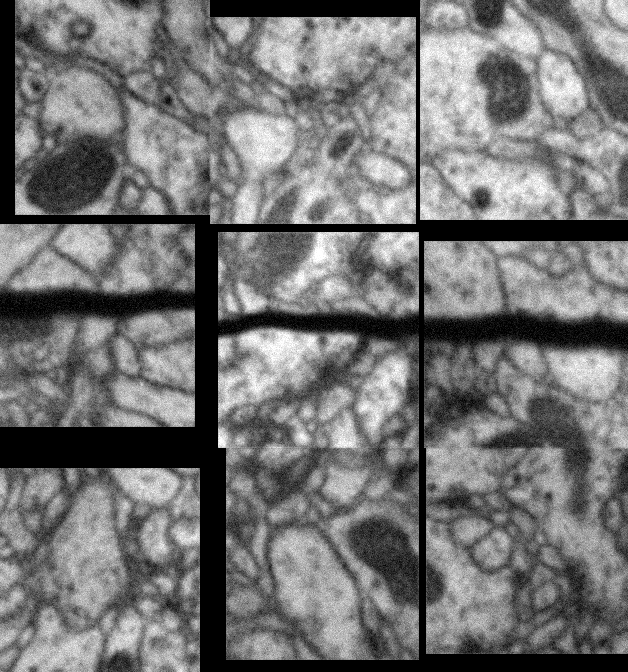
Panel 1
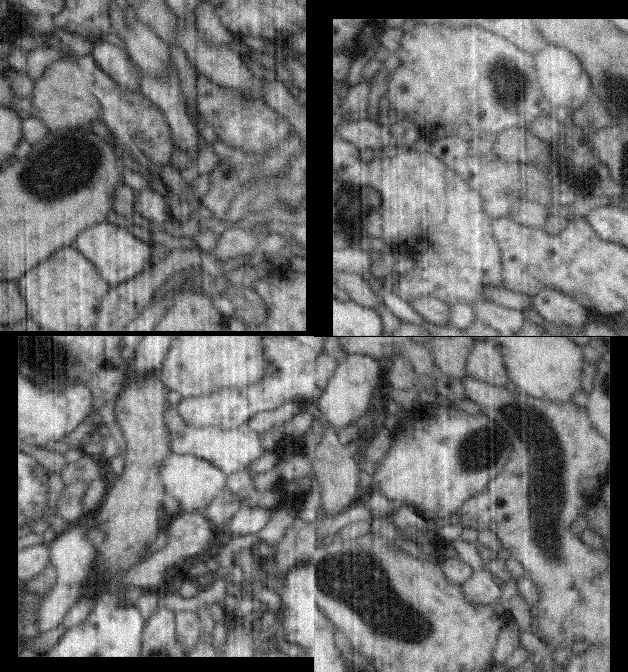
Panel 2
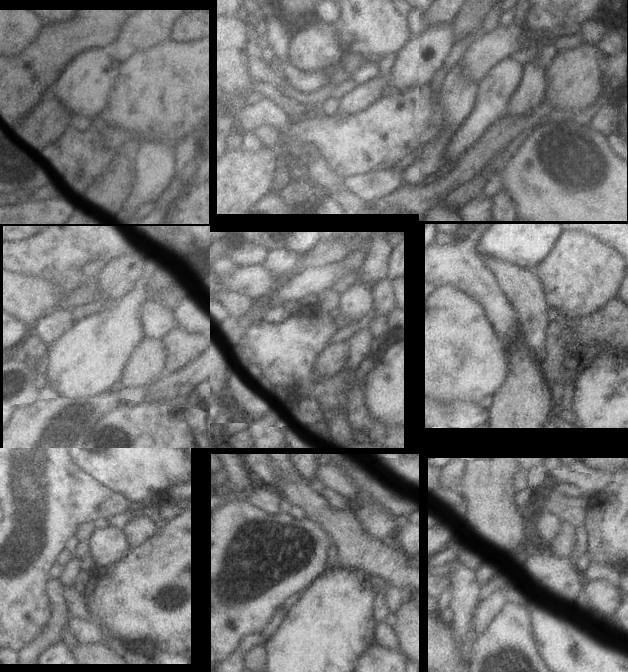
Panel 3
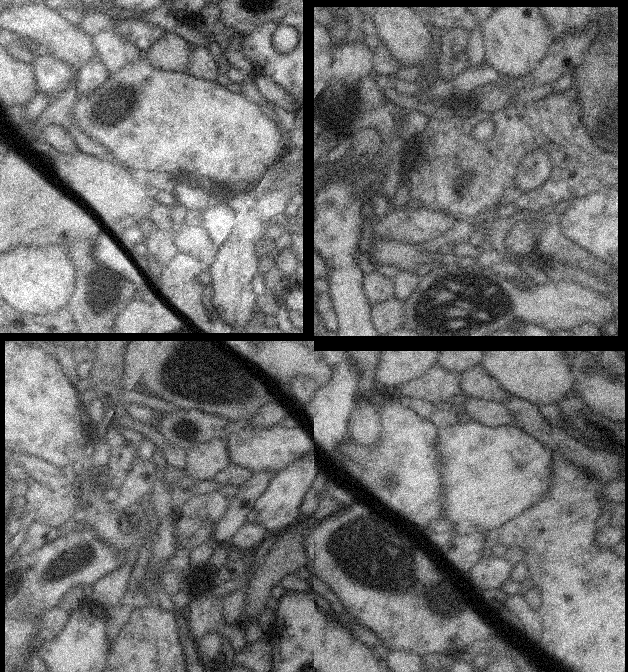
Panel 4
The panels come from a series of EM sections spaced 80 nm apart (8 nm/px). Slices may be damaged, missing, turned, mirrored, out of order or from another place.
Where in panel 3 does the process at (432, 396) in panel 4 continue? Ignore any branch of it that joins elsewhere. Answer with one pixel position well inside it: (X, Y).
(182, 348)

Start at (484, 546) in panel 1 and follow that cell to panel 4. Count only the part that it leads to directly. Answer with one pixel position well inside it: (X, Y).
(487, 573)

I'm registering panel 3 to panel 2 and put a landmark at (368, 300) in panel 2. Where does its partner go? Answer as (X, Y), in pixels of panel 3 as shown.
(247, 323)

